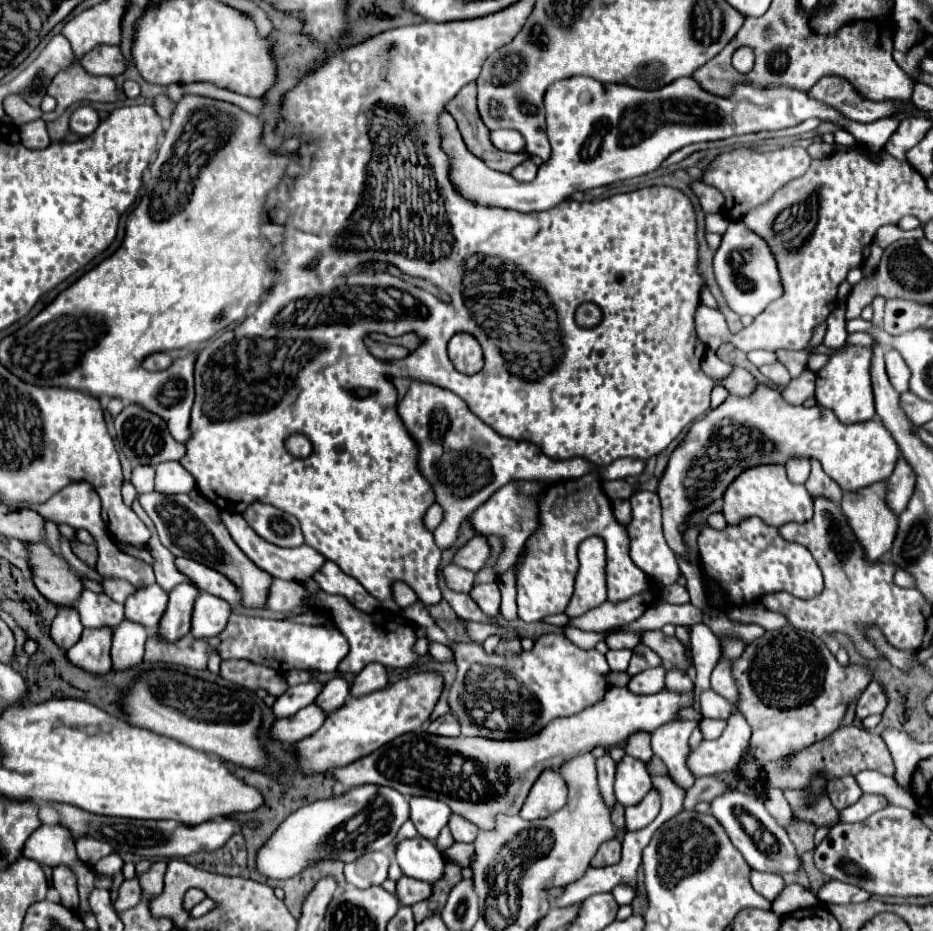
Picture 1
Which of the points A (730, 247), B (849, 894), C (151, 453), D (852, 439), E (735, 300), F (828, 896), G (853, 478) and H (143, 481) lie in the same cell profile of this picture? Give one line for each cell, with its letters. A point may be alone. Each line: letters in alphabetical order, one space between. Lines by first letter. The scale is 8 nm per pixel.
A E
B F
C
D G
H

